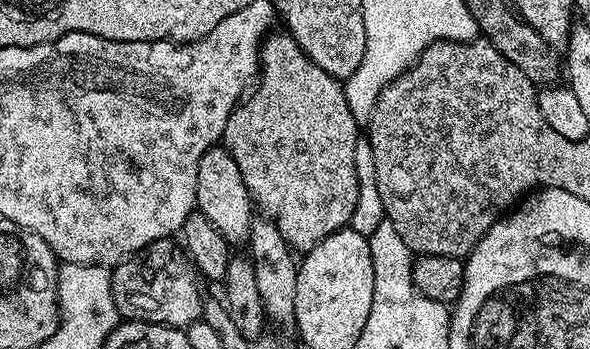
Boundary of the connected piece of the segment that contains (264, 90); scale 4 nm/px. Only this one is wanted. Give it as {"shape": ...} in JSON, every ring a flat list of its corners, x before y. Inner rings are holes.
{"shape":[[287,33,276,34,269,34,260,47,258,82,255,84,251,94,243,101,237,103,235,109,230,113,230,117,226,121,222,143,234,157,234,162,238,164,238,169,242,169,242,181,246,181,246,189,252,194,255,206,259,210,260,207,264,210,261,211,263,218,269,219,278,229,278,233,282,233,282,237,288,243,288,246,292,248,293,252,307,253,314,250,323,239,330,237,334,232,345,230,349,226,351,217,354,215,359,193,358,170,355,168,358,158,356,142,359,139,361,142,362,131,354,121,354,113,350,113,350,105,346,105,344,83,339,79,335,79,330,73,326,73,326,69,320,69,318,65,314,65,314,61,310,61,310,57,306,57,306,53,294,41,292,35]]}

